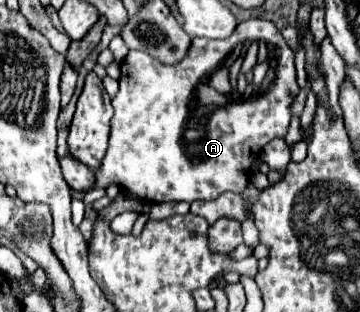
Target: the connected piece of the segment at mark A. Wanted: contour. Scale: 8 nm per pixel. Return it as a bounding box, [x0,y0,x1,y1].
[96,18,298,204]

